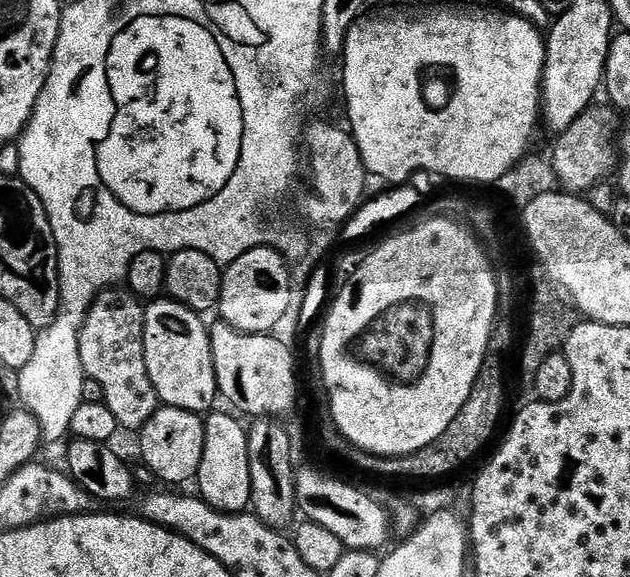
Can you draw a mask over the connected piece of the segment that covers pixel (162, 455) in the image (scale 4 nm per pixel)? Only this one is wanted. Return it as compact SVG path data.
M161 404L159 409L150 415L146 424L138 430L140 437L140 457L144 460L144 465L160 481L165 481L168 487L184 487L187 481L191 482L200 469L202 463L202 451L206 447L206 427L205 418L198 413L182 411L178 407L170 407Z

